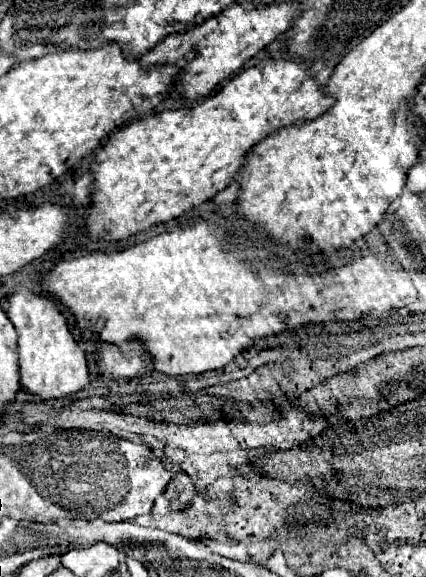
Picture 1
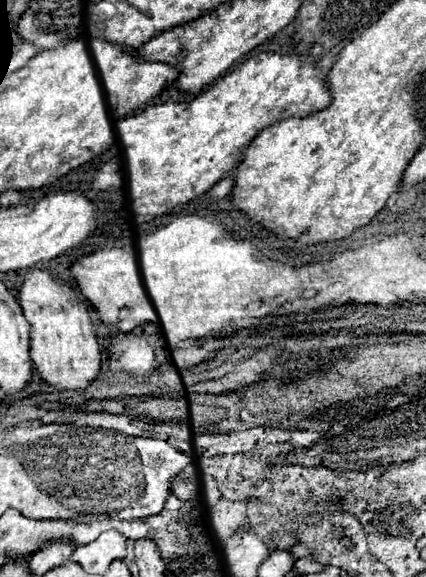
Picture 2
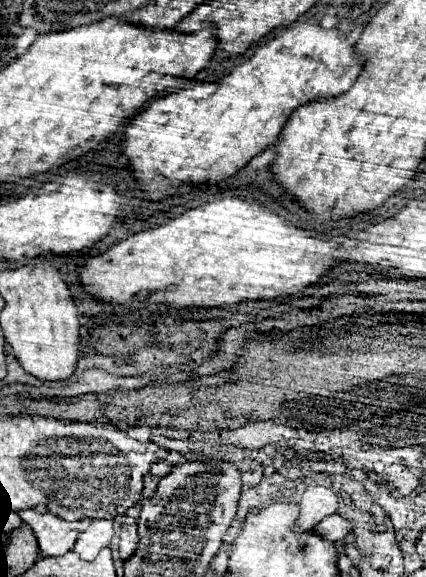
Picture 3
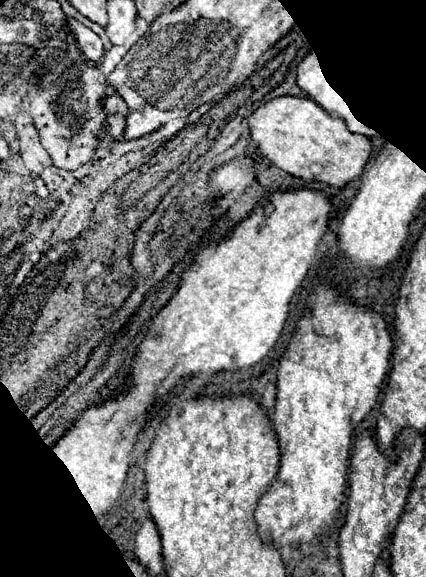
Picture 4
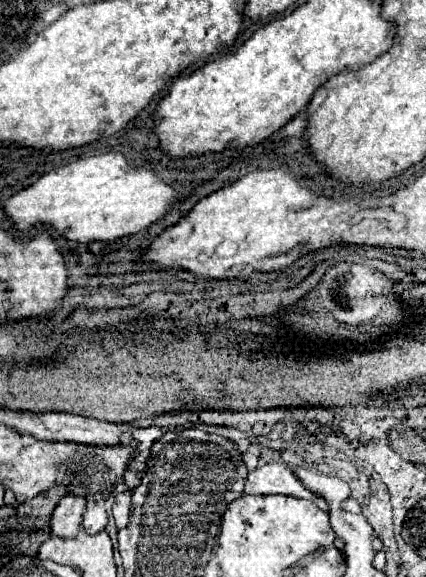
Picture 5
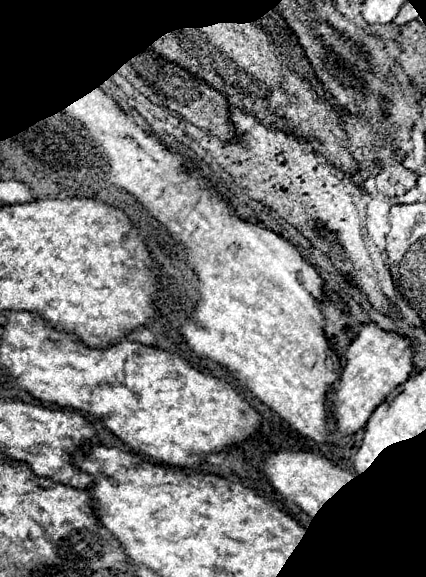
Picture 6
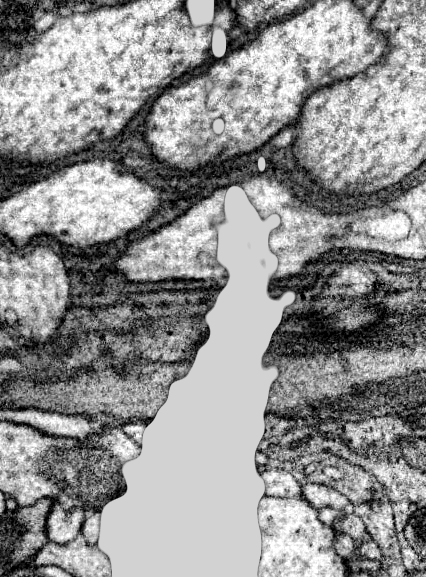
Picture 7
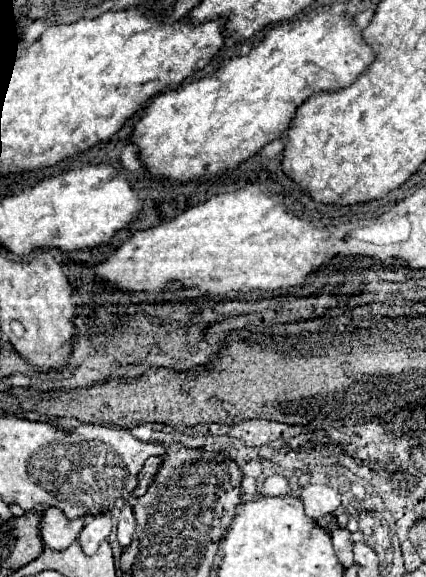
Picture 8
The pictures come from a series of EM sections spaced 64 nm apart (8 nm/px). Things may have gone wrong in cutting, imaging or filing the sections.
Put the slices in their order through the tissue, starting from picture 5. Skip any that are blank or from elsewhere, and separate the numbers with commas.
5, 7, 8, 3, 4, 2, 1, 6

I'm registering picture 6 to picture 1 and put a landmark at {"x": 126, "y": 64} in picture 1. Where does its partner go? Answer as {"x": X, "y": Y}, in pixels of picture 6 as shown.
{"x": 88, "y": 494}

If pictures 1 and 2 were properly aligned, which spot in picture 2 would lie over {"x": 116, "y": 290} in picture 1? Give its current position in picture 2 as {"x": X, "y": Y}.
{"x": 130, "y": 287}

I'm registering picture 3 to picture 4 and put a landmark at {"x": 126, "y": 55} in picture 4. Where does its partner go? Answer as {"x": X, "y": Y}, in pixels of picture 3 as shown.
{"x": 113, "y": 517}

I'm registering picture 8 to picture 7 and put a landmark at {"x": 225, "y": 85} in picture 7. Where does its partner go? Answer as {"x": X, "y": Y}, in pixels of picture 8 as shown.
{"x": 225, "y": 85}

